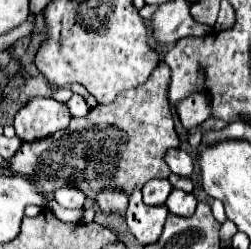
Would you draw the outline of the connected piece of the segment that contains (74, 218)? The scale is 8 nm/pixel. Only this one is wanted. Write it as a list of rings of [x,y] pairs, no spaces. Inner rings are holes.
[[[50,200],[47,205],[46,209],[51,209],[55,216],[60,219],[61,221],[65,223],[78,223],[80,222],[83,212],[84,212],[84,207],[81,209],[65,209],[61,207],[56,201]]]

